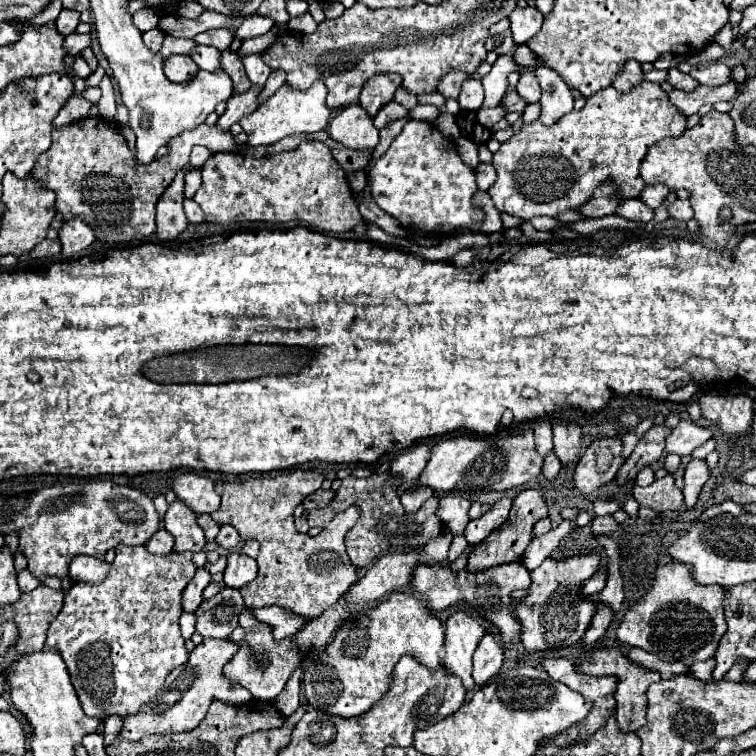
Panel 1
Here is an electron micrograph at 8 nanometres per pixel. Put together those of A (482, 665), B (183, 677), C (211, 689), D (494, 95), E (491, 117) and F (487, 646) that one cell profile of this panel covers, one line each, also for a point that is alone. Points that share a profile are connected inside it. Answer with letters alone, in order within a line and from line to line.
A F
B C
D
E

